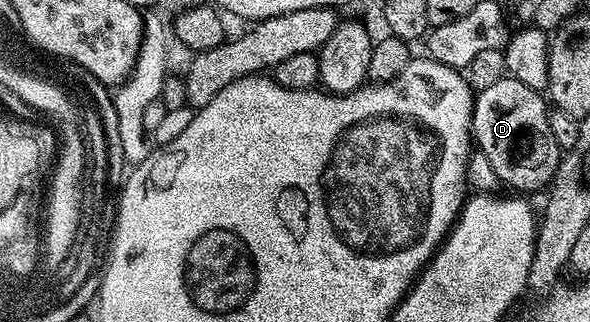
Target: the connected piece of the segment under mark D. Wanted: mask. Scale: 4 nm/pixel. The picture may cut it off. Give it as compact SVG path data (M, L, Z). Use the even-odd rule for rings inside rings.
M508 76L497 78L490 86L476 91L473 100L472 141L476 149L481 150L490 160L499 180L513 189L510 191L544 191L556 176L563 149L552 135L550 113L542 91L527 88L527 84L519 84L519 80Z

